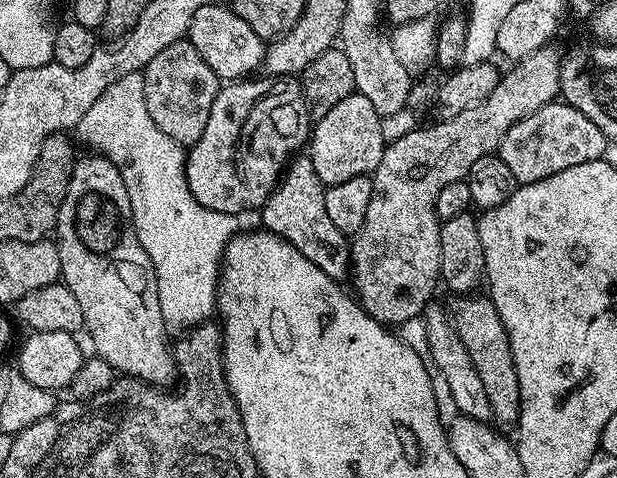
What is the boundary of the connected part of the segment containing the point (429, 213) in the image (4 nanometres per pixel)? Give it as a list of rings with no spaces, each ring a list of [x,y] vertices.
[[[548,46],[539,48],[533,54],[524,56],[522,60],[512,63],[508,72],[504,71],[500,75],[497,86],[493,90],[493,94],[489,94],[489,98],[485,98],[485,102],[477,102],[477,106],[469,106],[469,110],[461,110],[457,114],[453,114],[447,120],[439,120],[431,124],[428,128],[415,128],[412,132],[407,132],[404,136],[399,136],[395,141],[388,143],[381,154],[381,162],[377,166],[377,170],[371,176],[373,182],[373,194],[369,198],[369,210],[365,213],[365,222],[361,226],[361,230],[353,233],[353,239],[350,241],[351,249],[351,266],[349,269],[349,280],[355,283],[353,287],[354,295],[359,301],[359,305],[368,312],[375,321],[384,326],[398,326],[409,322],[409,318],[414,316],[423,316],[428,304],[432,303],[435,292],[435,283],[440,283],[439,267],[441,266],[441,234],[439,233],[440,220],[437,218],[437,194],[441,194],[441,190],[445,186],[449,186],[449,182],[457,182],[458,180],[466,180],[469,170],[473,166],[473,162],[477,162],[477,158],[485,158],[491,156],[499,147],[499,138],[505,130],[509,130],[509,126],[513,126],[517,122],[521,122],[521,118],[529,118],[529,114],[533,114],[541,106],[552,103],[560,95],[559,79],[561,78],[560,53],[554,52],[554,47]]]

